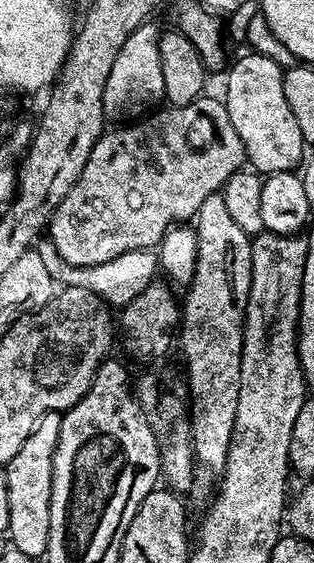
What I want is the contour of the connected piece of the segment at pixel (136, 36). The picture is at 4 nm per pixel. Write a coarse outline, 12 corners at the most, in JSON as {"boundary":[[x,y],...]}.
{"boundary":[[161,29],[129,33],[103,91],[108,122],[164,98]]}

